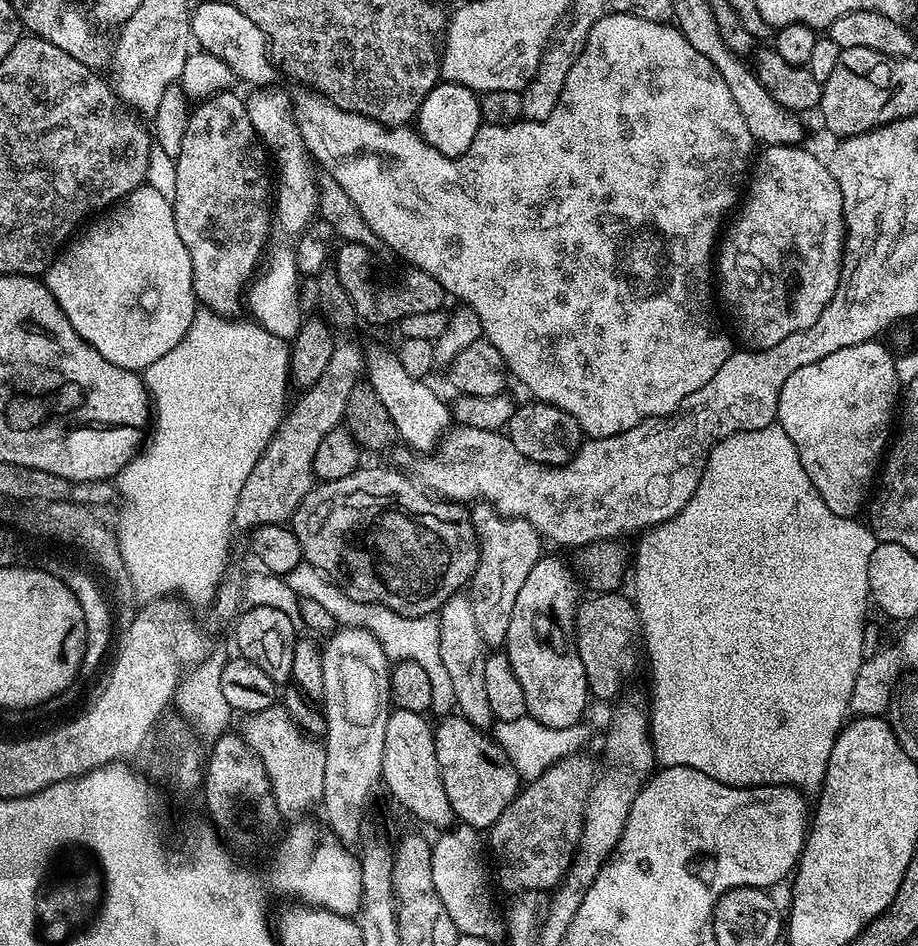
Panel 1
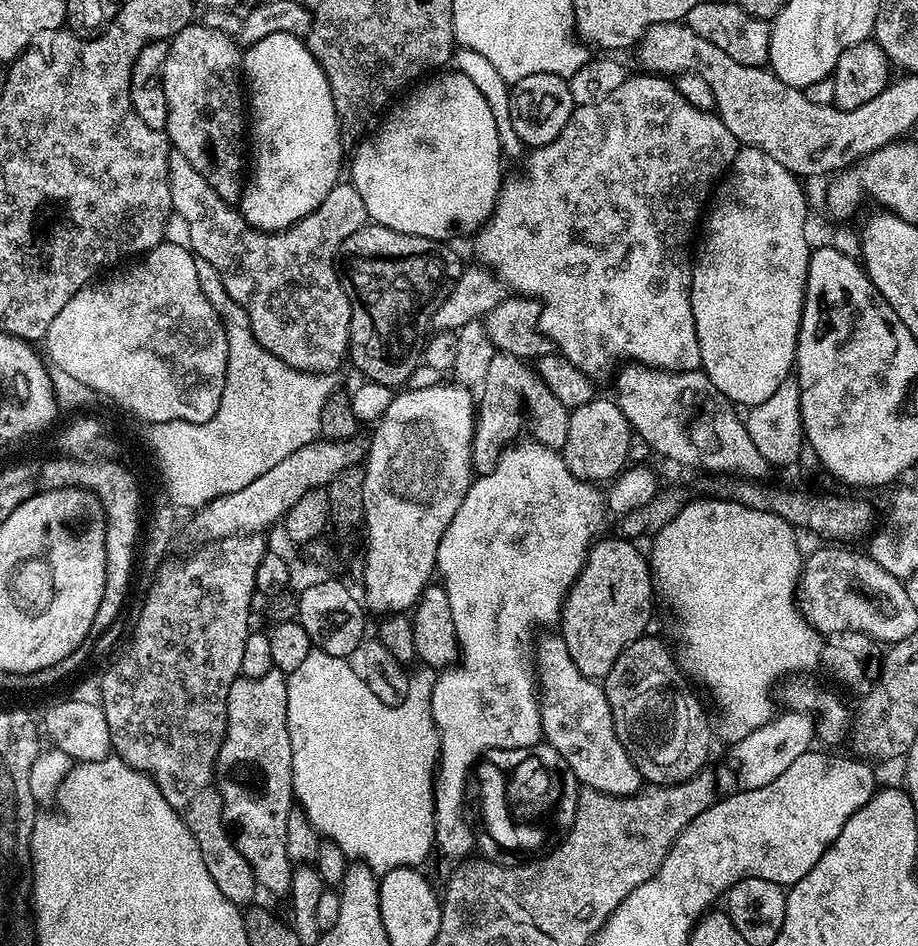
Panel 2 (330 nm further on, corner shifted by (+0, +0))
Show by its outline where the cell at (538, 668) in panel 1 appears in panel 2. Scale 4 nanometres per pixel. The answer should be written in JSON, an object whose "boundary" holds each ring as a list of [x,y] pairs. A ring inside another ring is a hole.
{"boundary":[[[597,539],[593,543],[584,568],[576,575],[576,582],[568,591],[558,621],[559,635],[564,637],[566,650],[570,650],[570,658],[574,658],[574,666],[582,670],[587,680],[597,682],[603,681],[604,676],[610,673],[615,659],[622,654],[624,648],[649,631],[648,623],[652,620],[652,592],[654,596],[654,577],[645,553],[643,556],[632,545],[635,543],[631,539],[604,539]]]}

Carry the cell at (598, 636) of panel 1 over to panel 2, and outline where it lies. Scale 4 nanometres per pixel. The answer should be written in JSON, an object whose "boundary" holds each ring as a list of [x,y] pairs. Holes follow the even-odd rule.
{"boundary":[[[645,634],[624,648],[615,659],[610,673],[603,678],[602,687],[614,718],[615,733],[639,770],[641,779],[649,785],[680,784],[696,776],[707,765],[705,762],[710,754],[714,730],[713,727],[711,730],[699,700],[691,694],[685,681],[687,679],[675,657],[672,658],[665,644],[652,634]]]}

